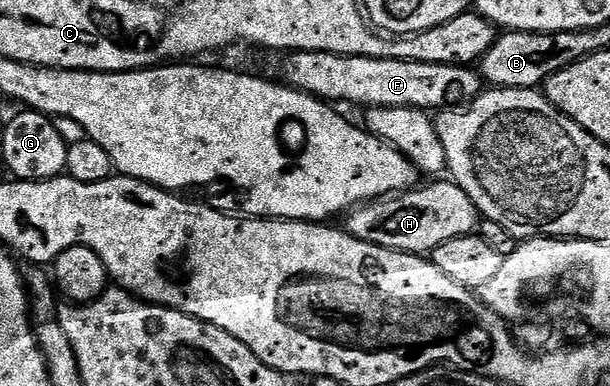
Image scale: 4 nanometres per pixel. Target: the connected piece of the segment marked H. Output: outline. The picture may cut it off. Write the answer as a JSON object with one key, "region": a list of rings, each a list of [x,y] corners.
{"region":[[[443,180],[432,181],[435,182],[432,186],[423,184],[418,188],[404,190],[402,194],[376,198],[374,202],[368,202],[350,211],[346,215],[347,233],[369,244],[420,256],[430,255],[431,251],[437,248],[437,244],[445,244],[445,240],[472,233],[476,229],[475,205],[454,181],[439,181]]]}

